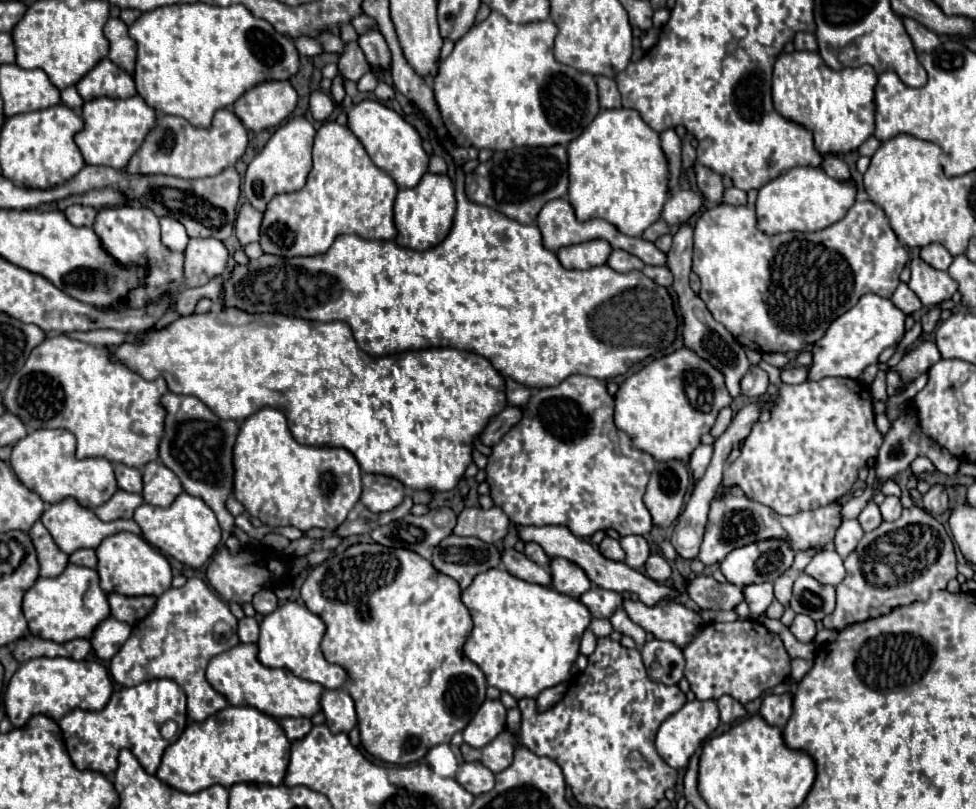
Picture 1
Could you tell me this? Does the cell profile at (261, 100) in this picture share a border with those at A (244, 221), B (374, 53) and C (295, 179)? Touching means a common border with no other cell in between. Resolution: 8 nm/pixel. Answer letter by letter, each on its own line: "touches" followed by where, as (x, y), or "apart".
A: apart
B: apart
C: touches (283, 122)

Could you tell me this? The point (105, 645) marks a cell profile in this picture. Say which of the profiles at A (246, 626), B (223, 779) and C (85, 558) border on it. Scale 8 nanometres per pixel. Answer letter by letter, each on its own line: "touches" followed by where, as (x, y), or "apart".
A: apart
B: apart
C: apart

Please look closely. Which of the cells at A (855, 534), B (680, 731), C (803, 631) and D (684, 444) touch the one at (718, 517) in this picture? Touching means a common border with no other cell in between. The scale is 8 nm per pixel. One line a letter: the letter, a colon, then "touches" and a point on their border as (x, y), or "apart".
A: touches (835, 532)
B: apart
C: apart
D: apart

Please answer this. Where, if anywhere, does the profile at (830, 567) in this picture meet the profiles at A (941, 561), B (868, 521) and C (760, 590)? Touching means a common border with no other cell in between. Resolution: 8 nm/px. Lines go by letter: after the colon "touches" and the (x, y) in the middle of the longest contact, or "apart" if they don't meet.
A: touches (845, 573)
B: apart
C: apart

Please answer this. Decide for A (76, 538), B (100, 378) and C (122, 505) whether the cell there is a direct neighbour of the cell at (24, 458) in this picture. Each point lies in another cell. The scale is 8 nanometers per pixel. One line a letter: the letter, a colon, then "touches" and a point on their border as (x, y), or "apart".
A: touches (74, 500)
B: touches (75, 443)
C: touches (106, 501)

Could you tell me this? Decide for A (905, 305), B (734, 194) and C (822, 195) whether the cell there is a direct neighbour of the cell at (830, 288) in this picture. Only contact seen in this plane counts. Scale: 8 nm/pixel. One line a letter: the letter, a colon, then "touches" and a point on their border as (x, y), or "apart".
A: touches (894, 289)
B: touches (733, 204)
C: touches (798, 231)

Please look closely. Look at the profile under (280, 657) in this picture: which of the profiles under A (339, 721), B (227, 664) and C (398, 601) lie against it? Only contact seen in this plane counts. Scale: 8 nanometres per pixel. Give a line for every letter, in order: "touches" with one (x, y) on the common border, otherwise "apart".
A: touches (333, 689)
B: touches (286, 670)
C: touches (322, 639)

